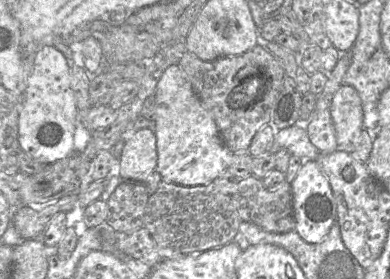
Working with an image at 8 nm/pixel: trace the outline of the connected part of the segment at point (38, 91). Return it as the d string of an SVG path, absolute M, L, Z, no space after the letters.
M45 43L35 53L19 113L18 141L21 149L44 164L66 158L73 152L77 115L67 59L52 43Z

